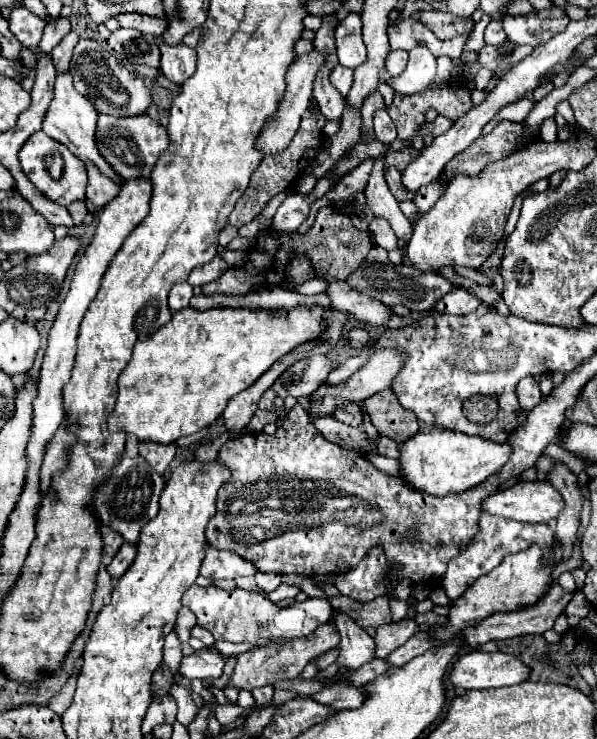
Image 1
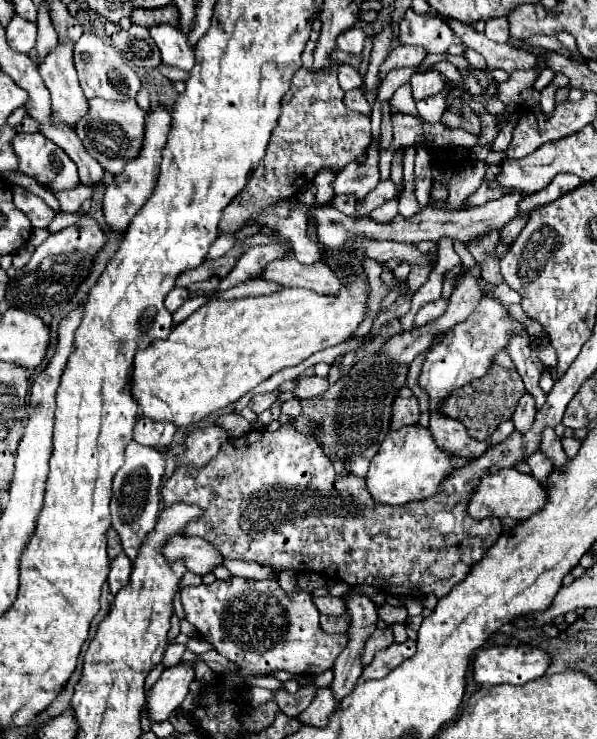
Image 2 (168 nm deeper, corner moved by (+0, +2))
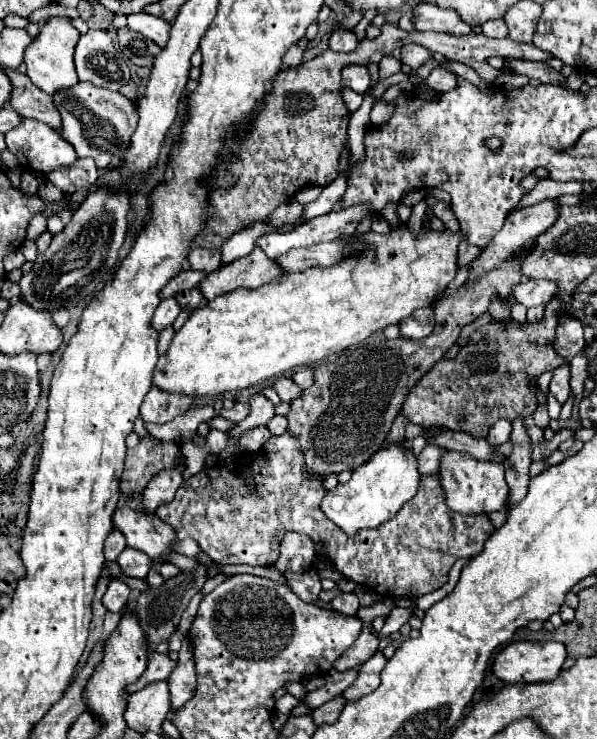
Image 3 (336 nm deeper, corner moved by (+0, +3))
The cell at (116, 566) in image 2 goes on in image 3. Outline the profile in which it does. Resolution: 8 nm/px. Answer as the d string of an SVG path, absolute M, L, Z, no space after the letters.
M111 579L109 587L107 587L107 593L103 595L105 609L111 611L111 613L121 613L125 609L125 605L127 605L129 593L131 593L131 589L123 581Z

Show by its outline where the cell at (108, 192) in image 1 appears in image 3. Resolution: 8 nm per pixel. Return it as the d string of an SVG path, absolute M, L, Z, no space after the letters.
M7 71L7 77L13 83L9 99L11 107L21 117L43 121L55 127L55 131L59 131L59 113L55 111L55 107L51 107L51 97L45 91L39 91L39 87L35 87L31 79L27 79L27 75L21 75L17 71Z

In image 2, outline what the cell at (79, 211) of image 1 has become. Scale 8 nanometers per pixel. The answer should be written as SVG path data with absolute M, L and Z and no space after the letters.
M79 186L79 188L73 188L73 190L67 190L67 192L59 192L59 202L61 202L61 210L63 212L79 212L81 210L81 204L91 198L91 192L93 188L87 188L87 186Z

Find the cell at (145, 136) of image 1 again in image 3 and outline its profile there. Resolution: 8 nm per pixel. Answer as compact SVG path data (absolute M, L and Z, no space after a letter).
M77 83L55 91L53 105L57 105L61 115L61 135L73 145L79 157L93 157L99 169L113 167L113 163L123 161L139 119L135 107L131 107L131 101L125 95L91 83Z

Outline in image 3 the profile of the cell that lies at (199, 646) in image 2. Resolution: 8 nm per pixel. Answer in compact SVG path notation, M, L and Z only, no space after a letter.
M183 641L183 647L179 651L179 661L173 673L167 679L169 683L169 699L171 699L171 711L179 709L187 699L191 699L196 689L196 673L194 659L191 659L191 647L187 641Z

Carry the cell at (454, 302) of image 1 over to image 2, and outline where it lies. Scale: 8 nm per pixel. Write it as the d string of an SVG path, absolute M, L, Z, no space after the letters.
M439 298L439 300L435 300L435 302L429 302L429 304L425 304L419 312L417 312L417 316L415 316L415 326L425 326L427 322L431 322L431 320L435 320L435 318L439 318L445 310L447 310L447 306L449 306L449 298Z

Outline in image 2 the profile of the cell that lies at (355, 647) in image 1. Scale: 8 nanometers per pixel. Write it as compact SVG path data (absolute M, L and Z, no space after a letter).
M323 596L323 598L313 598L315 606L319 608L321 614L327 614L327 616L343 616L345 614L345 604L341 598L333 598L333 596Z

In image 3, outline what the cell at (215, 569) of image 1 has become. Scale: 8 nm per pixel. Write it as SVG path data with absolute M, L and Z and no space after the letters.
M117 507L113 513L113 525L125 535L127 547L147 553L153 561L167 555L175 541L175 531L157 515L133 511L131 507Z

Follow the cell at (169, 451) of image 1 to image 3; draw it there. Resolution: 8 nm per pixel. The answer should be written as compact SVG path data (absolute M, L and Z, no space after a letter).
M153 385L141 403L141 417L143 421L151 423L167 423L177 415L183 415L193 405L193 401L195 399L189 395L169 393Z

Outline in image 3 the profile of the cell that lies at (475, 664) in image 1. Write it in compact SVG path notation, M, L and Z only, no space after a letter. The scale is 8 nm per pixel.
M517 641L501 649L493 661L493 673L505 683L553 681L561 673L567 651L563 643Z

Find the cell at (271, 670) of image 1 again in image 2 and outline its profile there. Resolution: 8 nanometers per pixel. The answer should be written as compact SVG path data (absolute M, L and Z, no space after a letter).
M321 616L321 630L327 634L343 634L347 630L349 624L349 616L341 616L341 618L333 618L333 616Z

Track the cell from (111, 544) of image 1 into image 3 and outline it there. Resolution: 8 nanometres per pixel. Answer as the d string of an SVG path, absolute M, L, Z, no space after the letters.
M113 529L113 531L107 535L107 539L105 539L105 549L103 549L105 559L107 559L107 561L115 561L125 547L127 547L127 545L125 545L123 533L117 531L117 529Z

